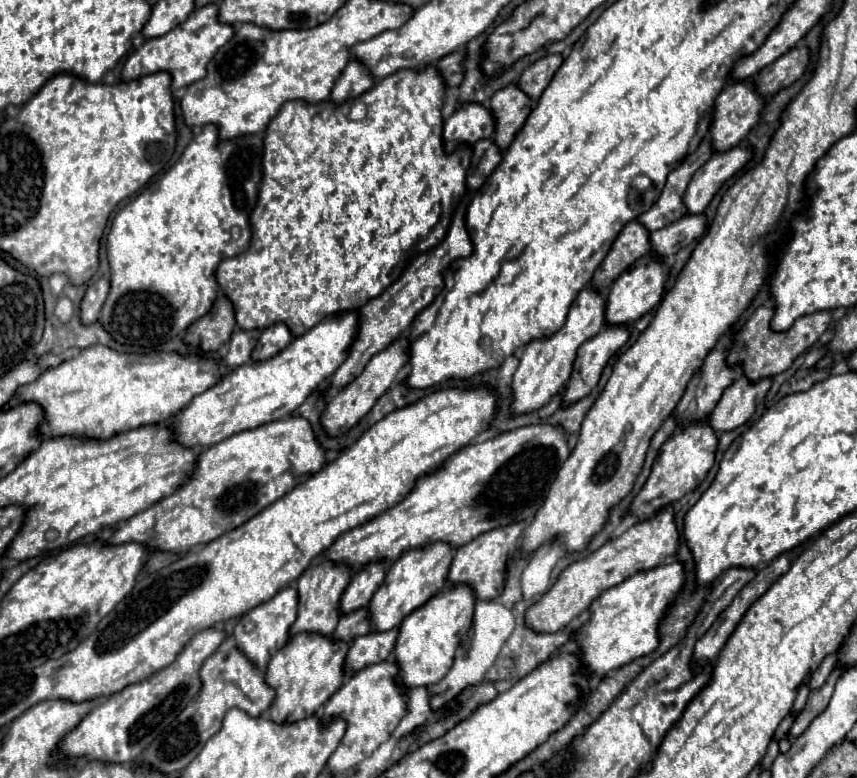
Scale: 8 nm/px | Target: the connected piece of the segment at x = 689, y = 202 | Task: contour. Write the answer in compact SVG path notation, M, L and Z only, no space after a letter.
M735 146L727 152L715 152L709 162L705 162L689 182L685 192L685 206L689 212L697 214L707 208L711 198L717 190L735 174L739 172L749 160L753 158L753 148Z

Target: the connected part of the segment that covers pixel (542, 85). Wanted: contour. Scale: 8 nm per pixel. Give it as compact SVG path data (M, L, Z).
M547 54L545 58L533 62L523 76L517 80L519 88L523 92L527 92L527 96L533 100L533 104L541 98L543 90L547 88L547 84L551 82L553 74L559 70L559 66L563 64L563 56L561 54Z

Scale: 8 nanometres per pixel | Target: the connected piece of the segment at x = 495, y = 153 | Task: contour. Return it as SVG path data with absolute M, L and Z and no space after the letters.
M483 138L473 144L473 156L471 156L471 168L467 172L467 188L475 192L481 188L481 184L491 176L493 168L501 162L501 148L491 138Z

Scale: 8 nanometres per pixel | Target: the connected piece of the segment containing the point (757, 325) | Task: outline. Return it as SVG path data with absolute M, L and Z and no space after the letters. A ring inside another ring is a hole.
M771 306L757 308L755 314L745 322L745 326L735 334L735 348L729 354L729 364L741 362L743 372L749 380L775 376L775 374L787 370L797 356L807 352L819 340L819 336L827 330L827 326L831 322L831 312L821 310L821 312L797 318L795 324L785 332L775 332L775 330L771 330L773 314L775 314L775 308L771 308Z

